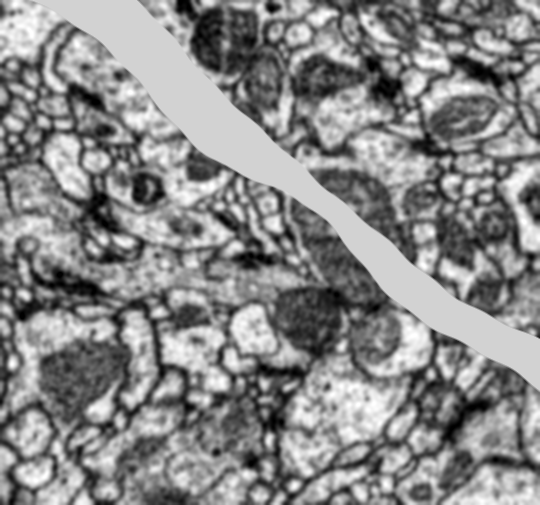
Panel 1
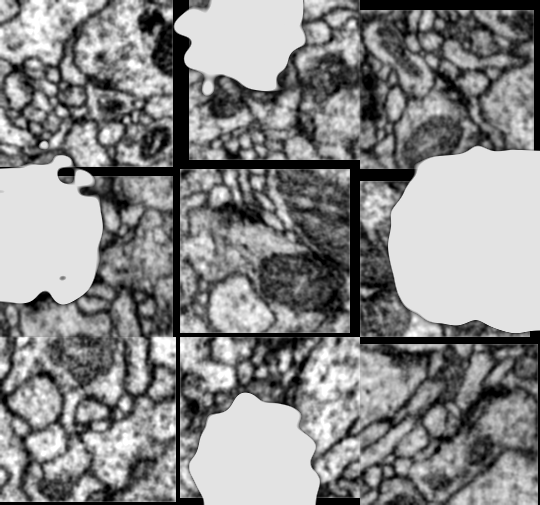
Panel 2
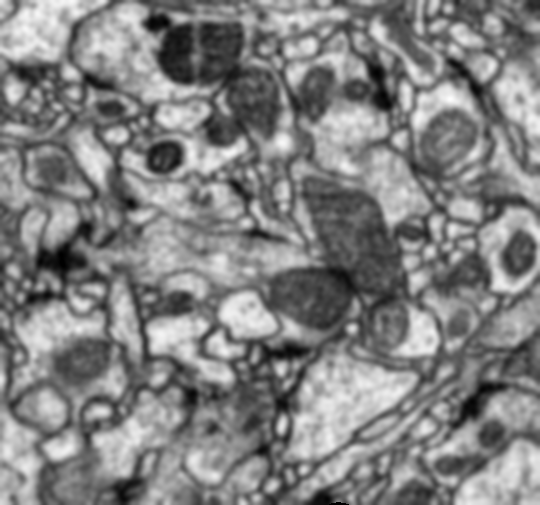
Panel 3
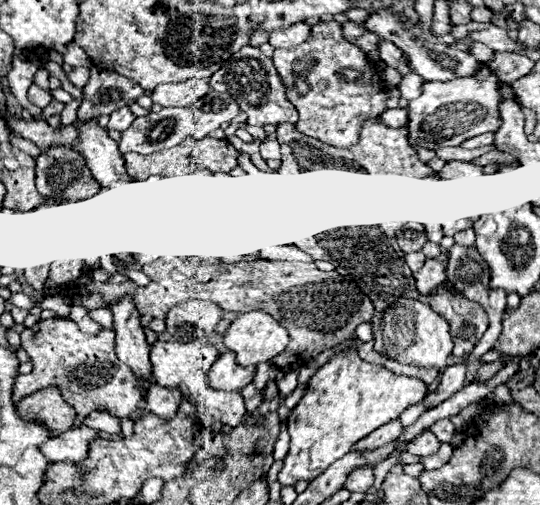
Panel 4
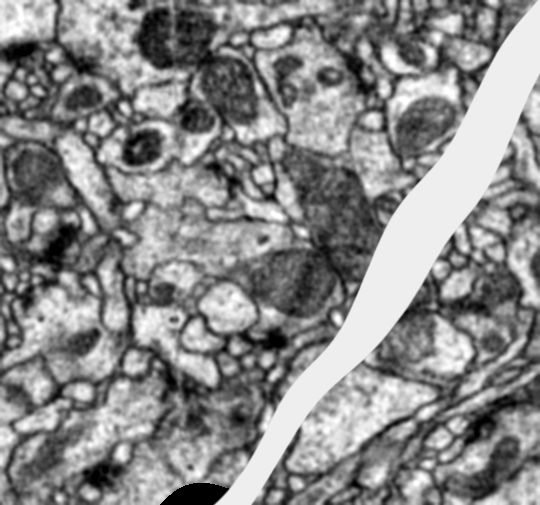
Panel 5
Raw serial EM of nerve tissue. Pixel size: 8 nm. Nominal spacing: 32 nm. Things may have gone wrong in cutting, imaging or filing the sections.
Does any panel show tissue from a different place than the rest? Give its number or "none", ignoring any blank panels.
none

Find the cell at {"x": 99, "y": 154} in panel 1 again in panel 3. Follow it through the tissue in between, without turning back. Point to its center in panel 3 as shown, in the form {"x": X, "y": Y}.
{"x": 118, "y": 135}

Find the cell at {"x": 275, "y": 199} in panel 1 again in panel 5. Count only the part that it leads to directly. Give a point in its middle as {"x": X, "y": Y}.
{"x": 265, "y": 174}

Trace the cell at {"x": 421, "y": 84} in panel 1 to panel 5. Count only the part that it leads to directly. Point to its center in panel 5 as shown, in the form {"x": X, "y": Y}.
{"x": 382, "y": 89}

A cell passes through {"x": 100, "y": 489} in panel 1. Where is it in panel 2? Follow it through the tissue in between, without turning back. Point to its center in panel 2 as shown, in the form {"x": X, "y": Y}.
{"x": 142, "y": 437}

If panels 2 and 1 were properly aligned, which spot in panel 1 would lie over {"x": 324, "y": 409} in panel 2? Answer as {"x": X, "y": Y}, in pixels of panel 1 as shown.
{"x": 310, "y": 438}

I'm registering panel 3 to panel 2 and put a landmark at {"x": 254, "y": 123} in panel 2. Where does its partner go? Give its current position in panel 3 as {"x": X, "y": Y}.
{"x": 255, "y": 149}

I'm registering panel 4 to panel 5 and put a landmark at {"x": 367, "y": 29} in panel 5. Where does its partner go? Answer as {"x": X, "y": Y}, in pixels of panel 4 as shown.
{"x": 395, "y": 33}

